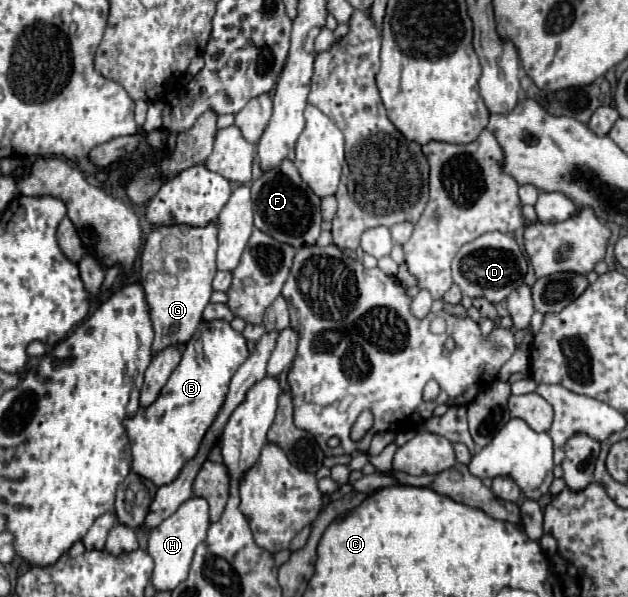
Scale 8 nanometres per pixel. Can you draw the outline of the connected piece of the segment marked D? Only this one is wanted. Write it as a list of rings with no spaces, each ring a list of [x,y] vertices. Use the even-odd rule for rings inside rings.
[[[487,232],[473,242],[465,244],[457,256],[453,258],[453,282],[461,288],[463,296],[469,298],[487,298],[489,302],[497,304],[505,300],[517,284],[523,284],[523,278],[527,274],[527,260],[517,246],[515,238],[511,234],[503,232]]]

